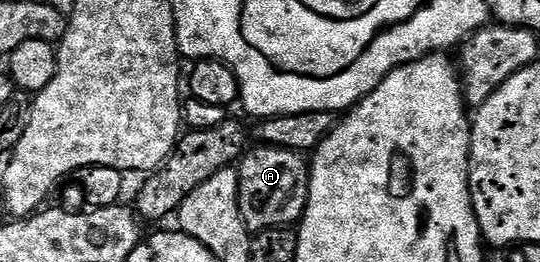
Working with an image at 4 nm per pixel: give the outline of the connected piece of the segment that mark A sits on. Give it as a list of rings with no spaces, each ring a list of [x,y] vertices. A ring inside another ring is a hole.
[[[258,144],[257,149],[250,148],[239,162],[239,211],[250,234],[262,233],[264,229],[283,229],[293,227],[305,215],[305,205],[309,201],[309,167],[306,154],[290,149],[280,149],[270,145]]]

